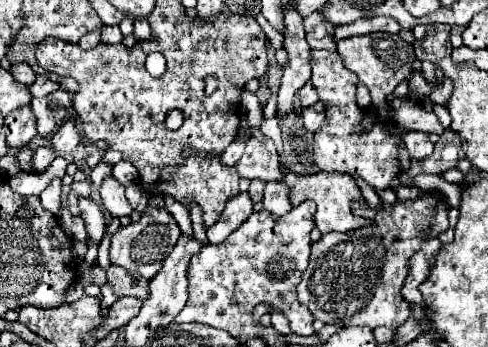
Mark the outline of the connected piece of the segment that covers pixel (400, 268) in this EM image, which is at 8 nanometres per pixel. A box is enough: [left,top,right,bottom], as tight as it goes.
[296,193,448,329]

